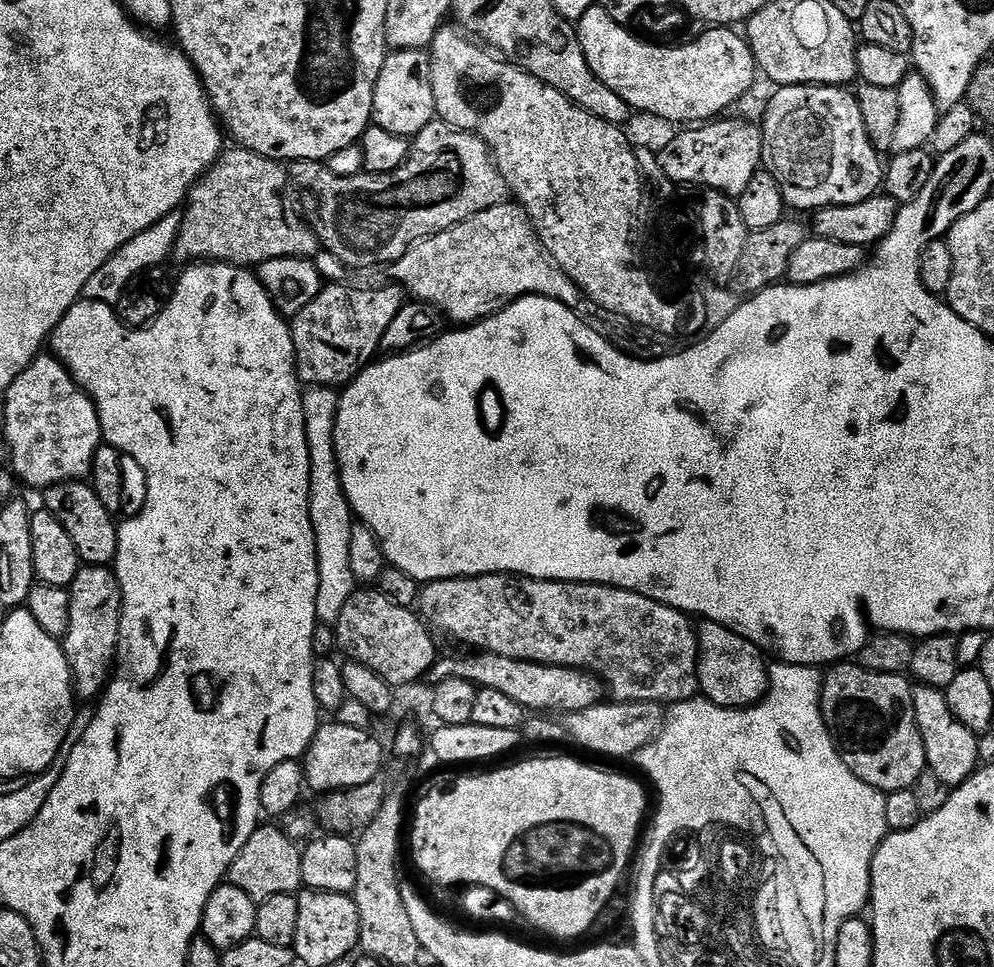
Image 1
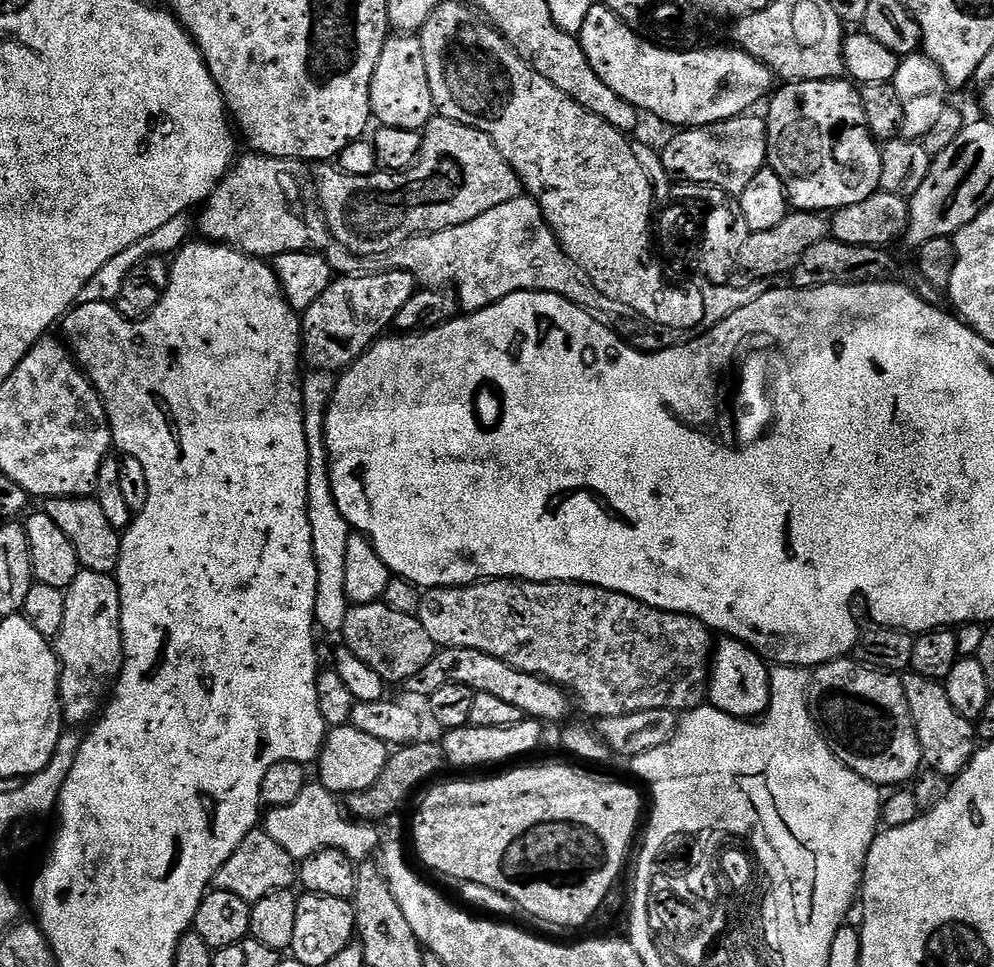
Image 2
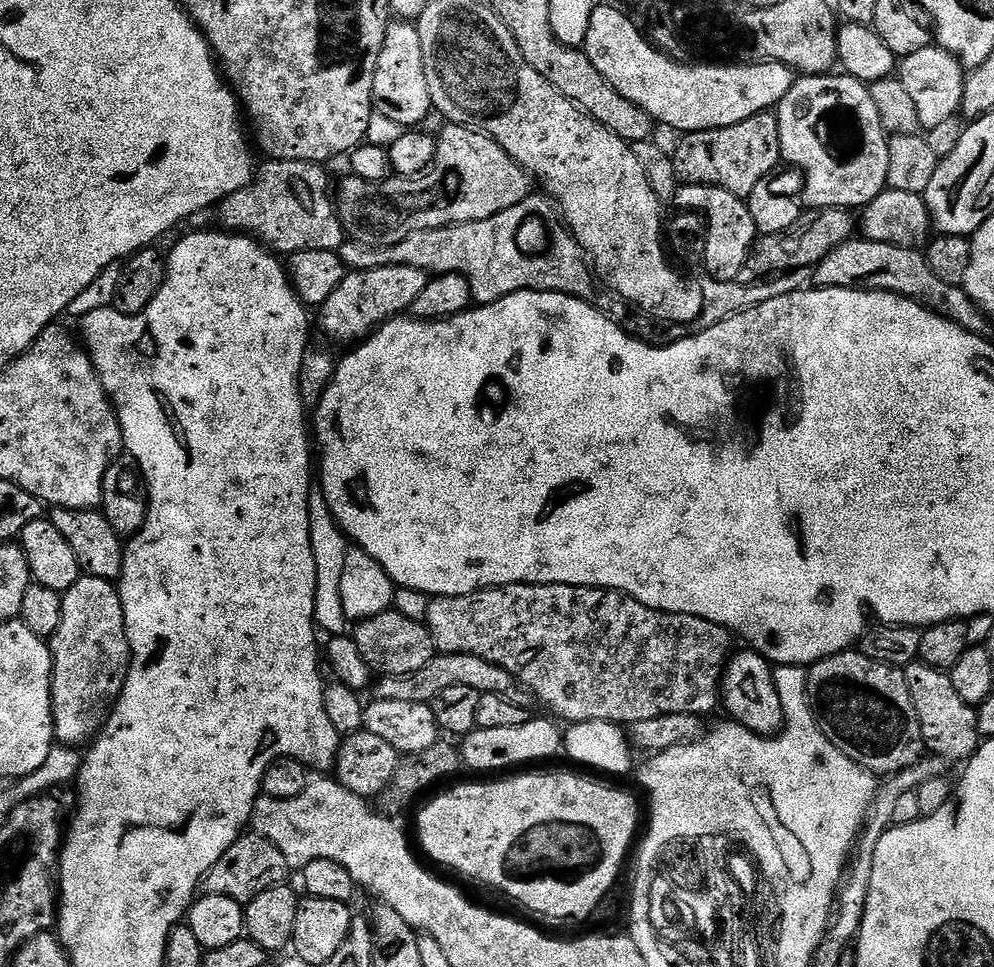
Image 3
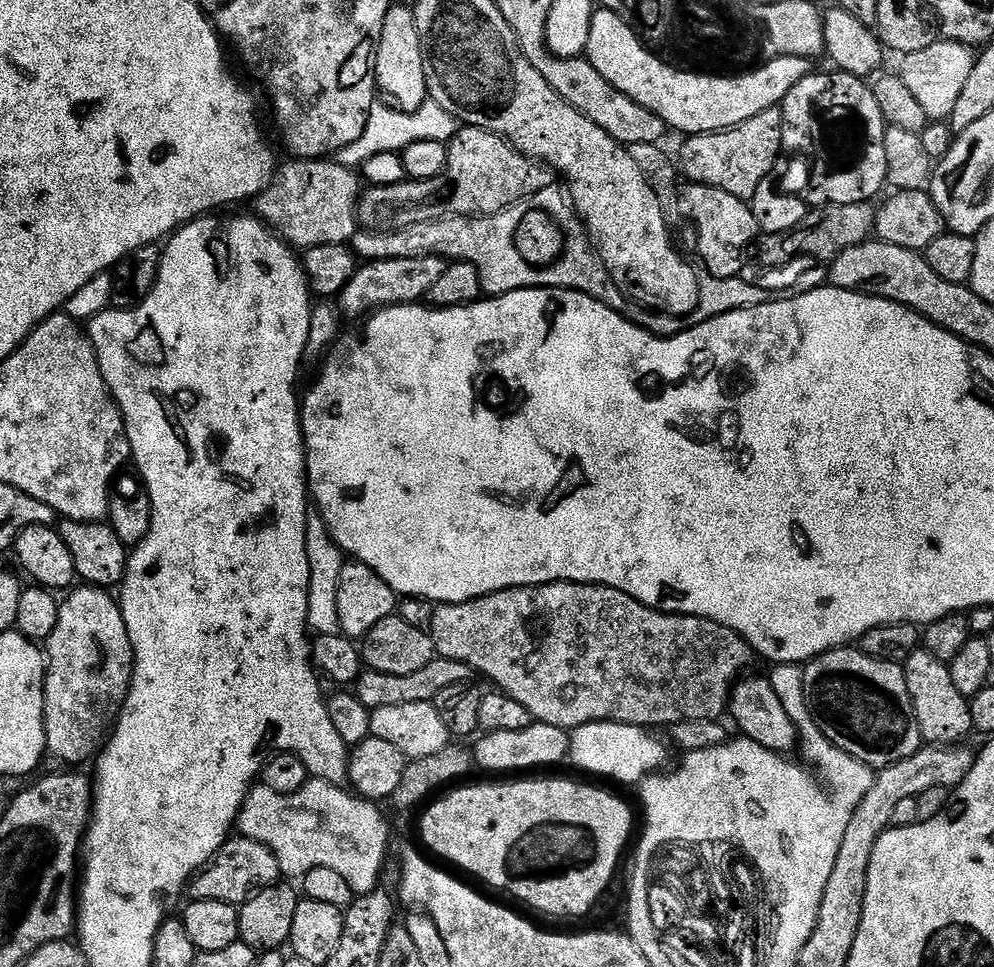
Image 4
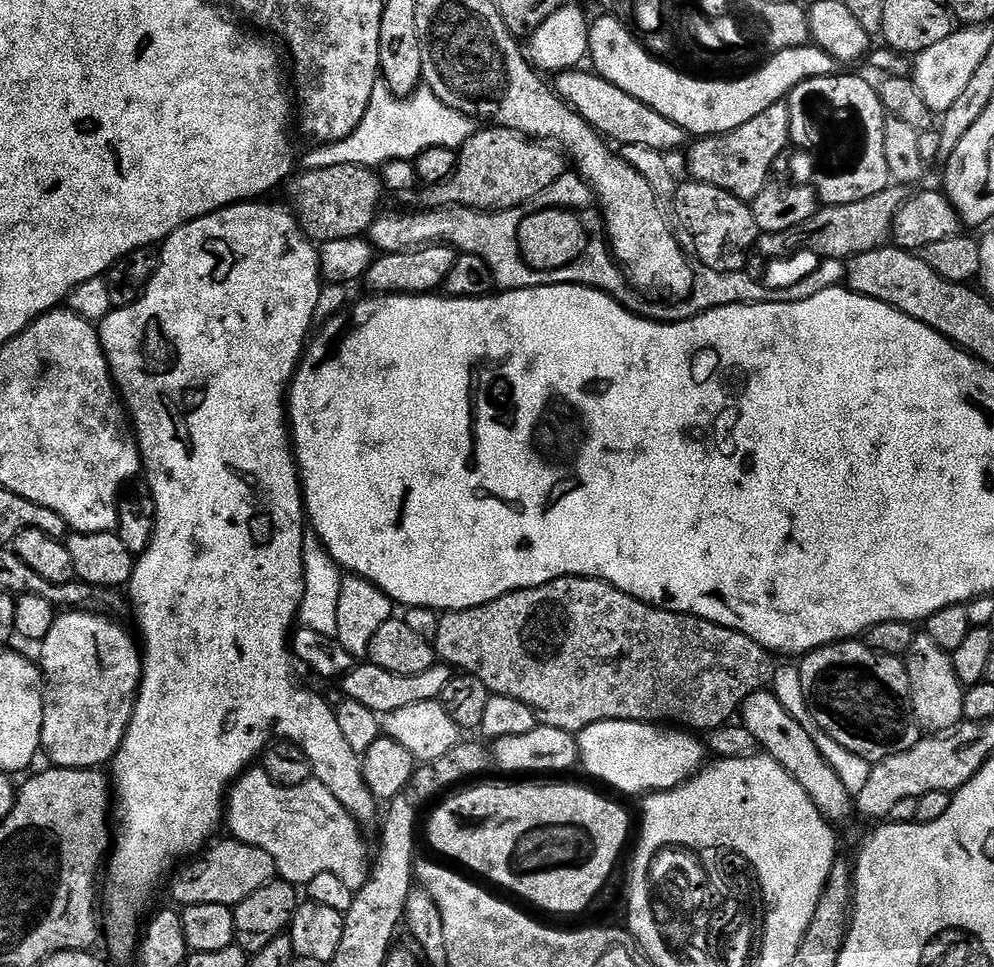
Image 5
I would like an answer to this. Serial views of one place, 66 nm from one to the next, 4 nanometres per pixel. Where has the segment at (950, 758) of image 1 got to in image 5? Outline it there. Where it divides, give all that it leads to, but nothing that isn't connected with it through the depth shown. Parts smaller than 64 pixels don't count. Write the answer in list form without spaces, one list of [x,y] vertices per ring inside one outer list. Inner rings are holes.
[[[927,634],[915,637],[906,657],[910,678],[910,700],[921,729],[928,734],[947,734],[964,720],[965,685],[954,674],[954,662],[946,650],[931,641]]]

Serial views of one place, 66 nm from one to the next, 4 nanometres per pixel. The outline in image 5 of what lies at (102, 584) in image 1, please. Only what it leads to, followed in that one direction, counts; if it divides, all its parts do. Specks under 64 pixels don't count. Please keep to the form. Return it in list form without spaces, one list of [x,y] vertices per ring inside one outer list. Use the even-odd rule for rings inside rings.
[[[64,610],[50,634],[39,641],[38,663],[44,673],[40,746],[57,768],[100,770],[111,765],[130,726],[144,661],[134,636],[132,641],[131,634],[112,620],[96,610]]]

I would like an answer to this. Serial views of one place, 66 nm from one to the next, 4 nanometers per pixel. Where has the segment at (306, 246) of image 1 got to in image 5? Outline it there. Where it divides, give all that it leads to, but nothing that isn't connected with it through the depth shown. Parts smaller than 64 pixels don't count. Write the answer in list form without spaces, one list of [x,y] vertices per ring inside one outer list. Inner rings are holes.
[[[351,164],[330,166],[326,170],[304,170],[301,173],[300,177],[297,175],[291,181],[291,207],[300,221],[300,227],[313,242],[363,237],[367,233],[381,211],[380,195],[384,196],[386,192],[381,177],[373,169]]]

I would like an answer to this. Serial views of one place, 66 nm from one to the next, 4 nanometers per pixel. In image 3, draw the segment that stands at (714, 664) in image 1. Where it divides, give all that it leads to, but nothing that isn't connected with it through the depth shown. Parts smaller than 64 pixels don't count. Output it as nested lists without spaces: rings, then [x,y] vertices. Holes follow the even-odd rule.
[[[737,651],[724,667],[724,678],[720,682],[722,708],[732,715],[729,717],[735,723],[746,726],[746,730],[759,736],[775,736],[784,726],[784,711],[778,698],[773,665],[758,652],[744,651]]]

